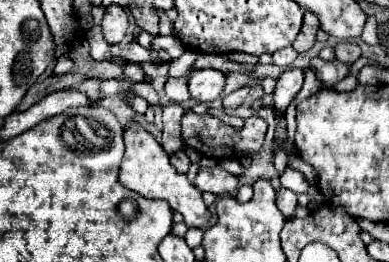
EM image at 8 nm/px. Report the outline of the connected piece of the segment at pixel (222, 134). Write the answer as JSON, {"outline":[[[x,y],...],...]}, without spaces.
{"outline":[[[193,111],[183,115],[183,141],[185,141],[185,145],[197,149],[201,155],[241,157],[247,153],[257,153],[263,147],[265,133],[267,133],[267,121],[261,117],[249,117],[249,119],[245,119],[243,129],[233,129],[213,115],[197,115]]]}

